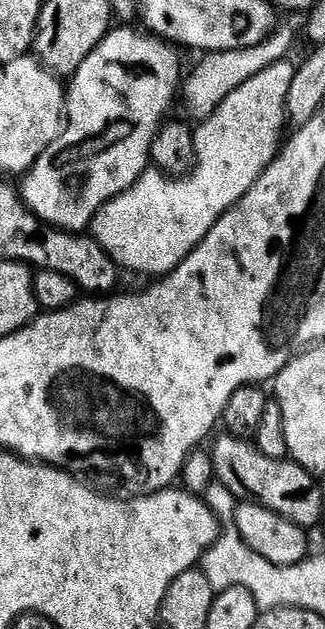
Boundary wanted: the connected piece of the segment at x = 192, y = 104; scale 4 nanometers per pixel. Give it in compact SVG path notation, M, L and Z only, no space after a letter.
M282 25L267 39L260 41L260 45L252 45L248 49L239 51L211 51L203 54L199 58L202 60L195 65L194 72L191 75L189 72L185 76L180 88L180 99L181 102L186 102L186 111L191 115L189 118L195 124L200 124L208 117L212 117L212 113L216 113L220 101L224 101L224 97L228 97L228 93L240 89L240 85L244 85L244 81L256 77L256 73L264 73L264 69L268 69L268 65L276 65L276 61L287 58L291 54L289 51L293 43L293 33Z

